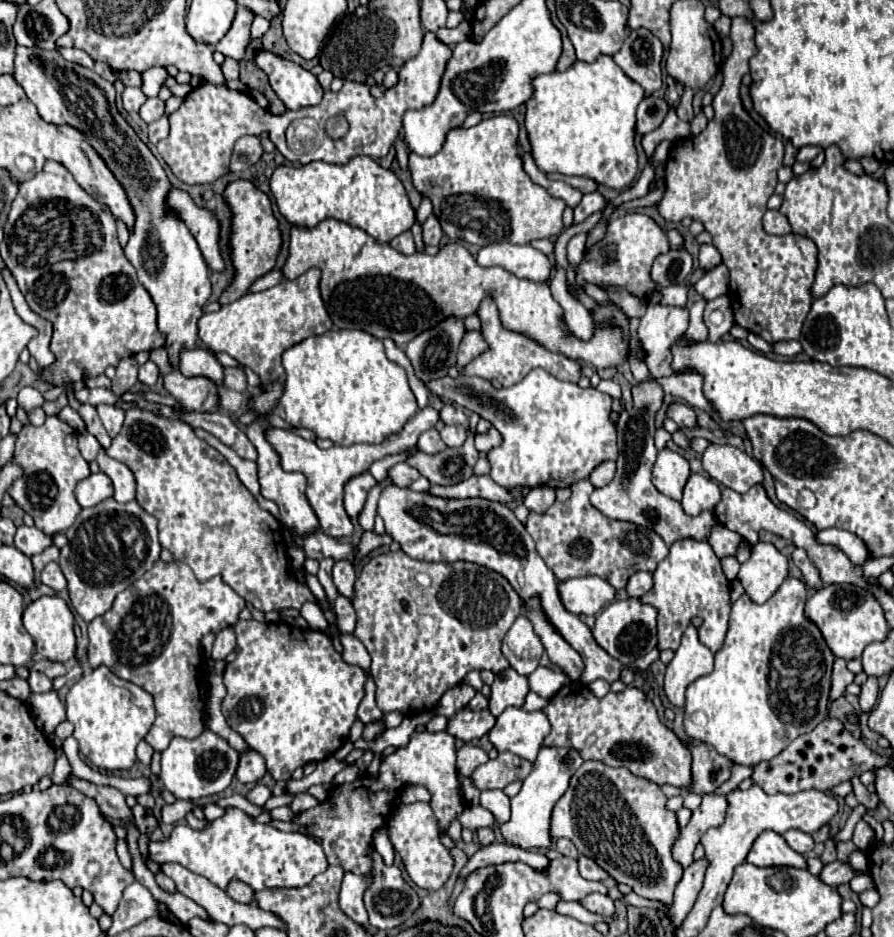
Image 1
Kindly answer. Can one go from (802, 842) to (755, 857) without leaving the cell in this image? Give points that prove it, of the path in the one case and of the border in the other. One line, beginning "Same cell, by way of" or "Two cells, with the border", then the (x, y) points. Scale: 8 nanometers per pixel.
Two cells, with the border (783, 835), (785, 842), (787, 842), (787, 844), (793, 850), (795, 850), (795, 852), (798, 852), (799, 854), (803, 855)

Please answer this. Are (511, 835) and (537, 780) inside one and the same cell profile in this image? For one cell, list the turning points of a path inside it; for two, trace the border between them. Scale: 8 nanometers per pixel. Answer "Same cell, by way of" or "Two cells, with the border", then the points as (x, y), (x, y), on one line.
Same cell, by way of (527, 808)

